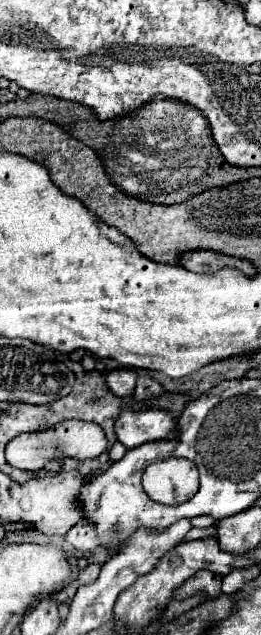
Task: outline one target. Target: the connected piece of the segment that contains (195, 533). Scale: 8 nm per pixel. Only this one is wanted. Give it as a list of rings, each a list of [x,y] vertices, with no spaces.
[[[212,526],[206,529],[192,528],[184,537],[183,542],[192,541],[195,539],[203,539],[209,536],[214,537],[216,535],[216,526]]]

